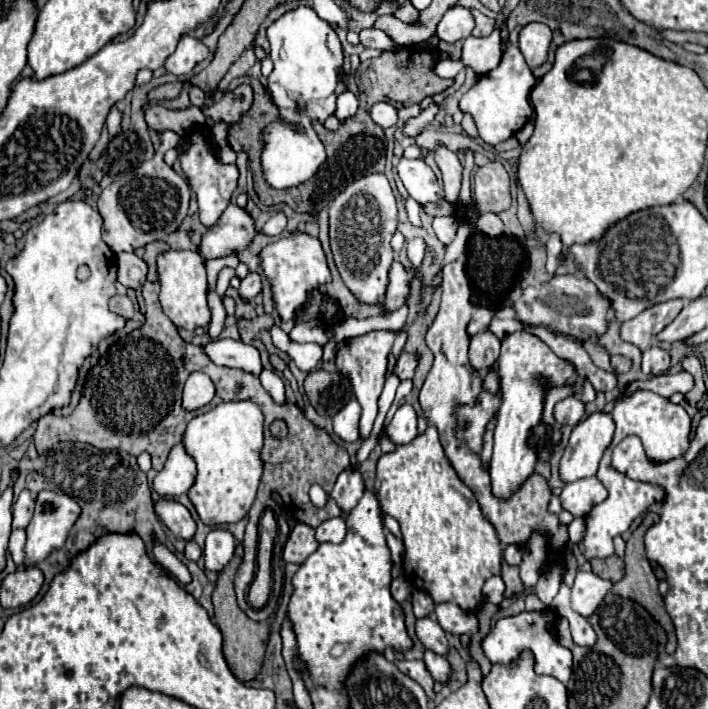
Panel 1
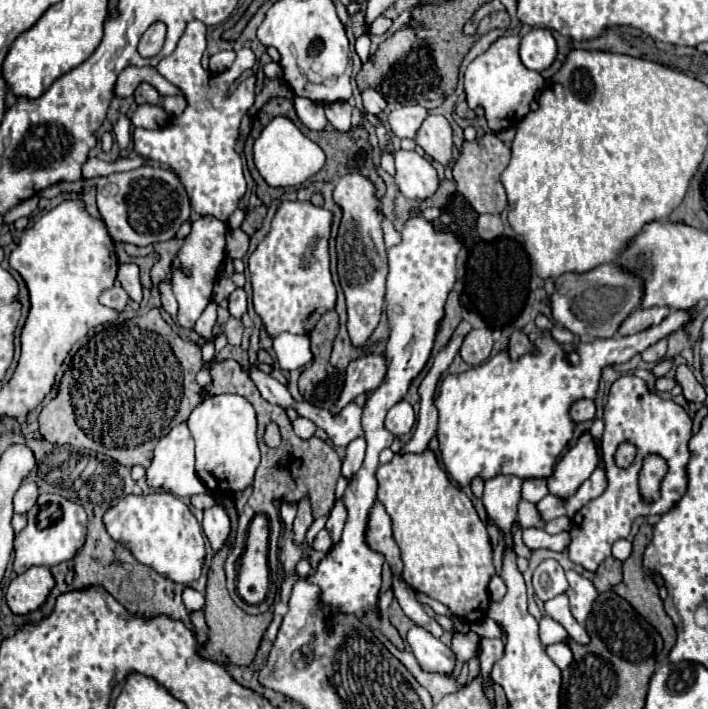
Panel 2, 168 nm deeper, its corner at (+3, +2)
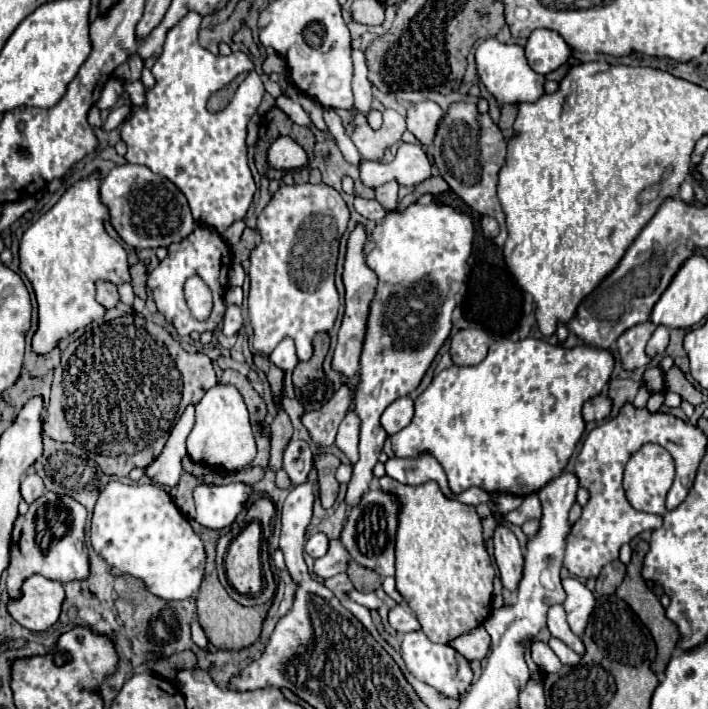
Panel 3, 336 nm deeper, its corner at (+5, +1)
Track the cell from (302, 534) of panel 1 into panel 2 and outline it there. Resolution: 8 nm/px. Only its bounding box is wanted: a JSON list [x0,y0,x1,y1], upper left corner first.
[293,496,313,544]

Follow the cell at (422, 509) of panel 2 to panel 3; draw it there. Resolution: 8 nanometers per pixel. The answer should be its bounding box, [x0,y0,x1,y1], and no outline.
[379,475,493,643]

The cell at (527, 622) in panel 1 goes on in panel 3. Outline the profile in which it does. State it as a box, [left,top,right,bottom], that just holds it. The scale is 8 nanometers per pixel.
[549,637,581,665]

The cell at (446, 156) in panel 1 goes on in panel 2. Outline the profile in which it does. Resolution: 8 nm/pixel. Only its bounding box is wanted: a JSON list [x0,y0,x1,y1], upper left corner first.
[415,114,453,166]

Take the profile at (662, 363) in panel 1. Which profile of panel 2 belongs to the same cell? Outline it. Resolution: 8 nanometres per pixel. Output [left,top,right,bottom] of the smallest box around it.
[641,338,667,364]

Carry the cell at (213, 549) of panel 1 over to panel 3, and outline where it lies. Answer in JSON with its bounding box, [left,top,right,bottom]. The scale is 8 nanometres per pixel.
[195,483,253,529]

